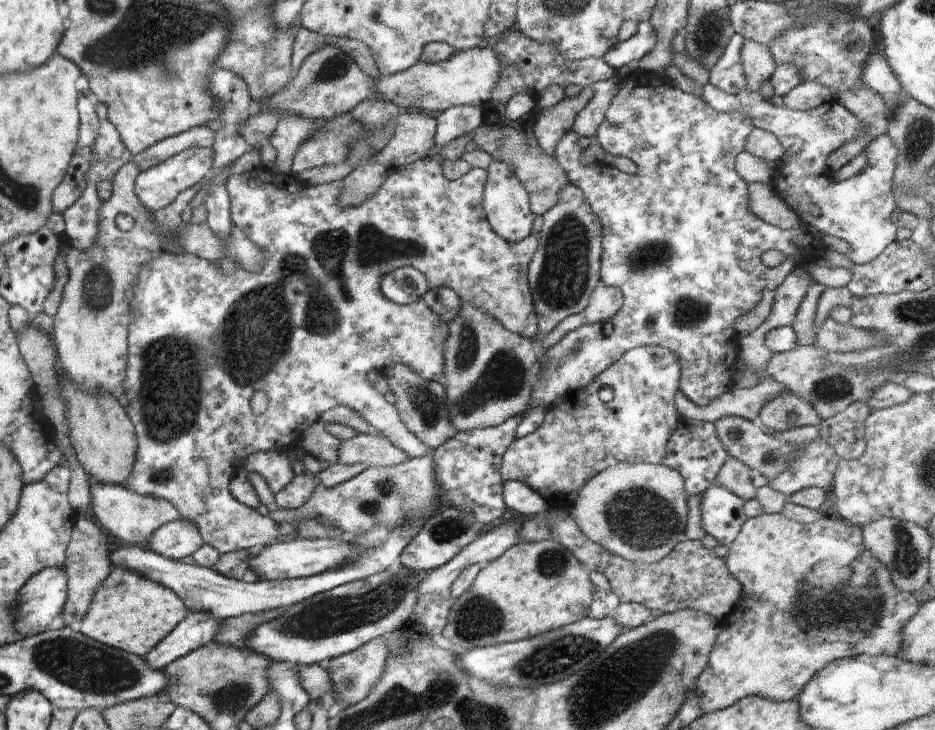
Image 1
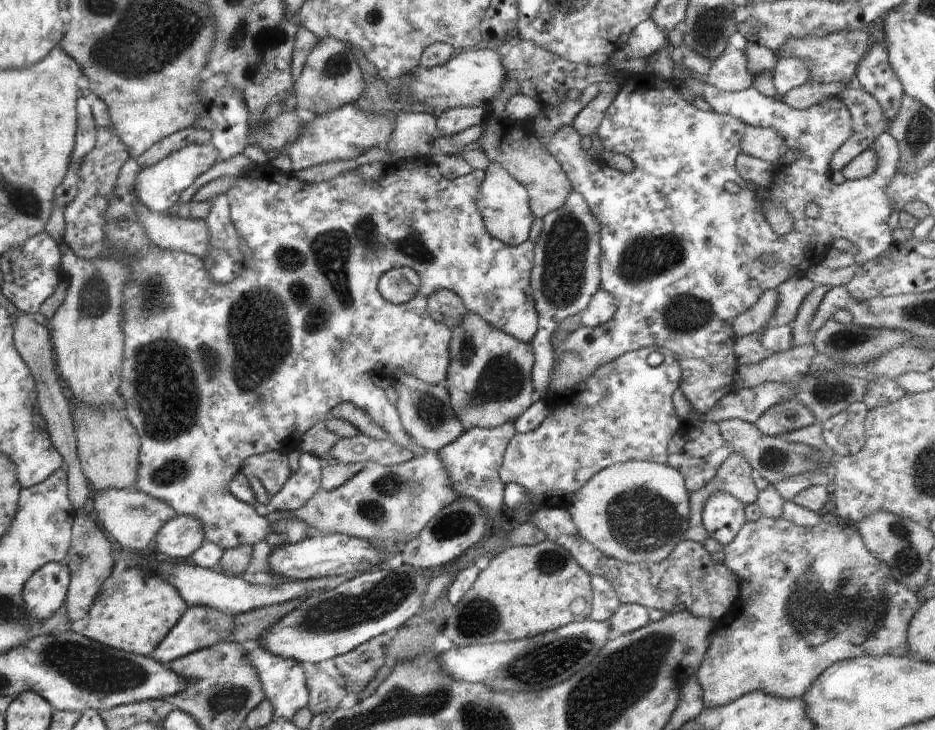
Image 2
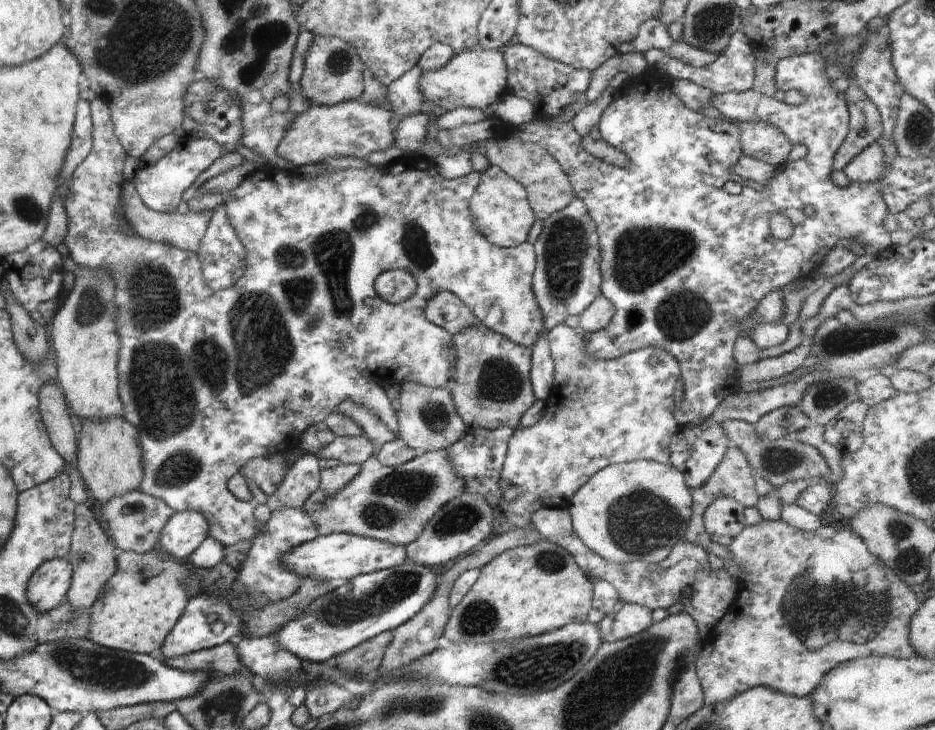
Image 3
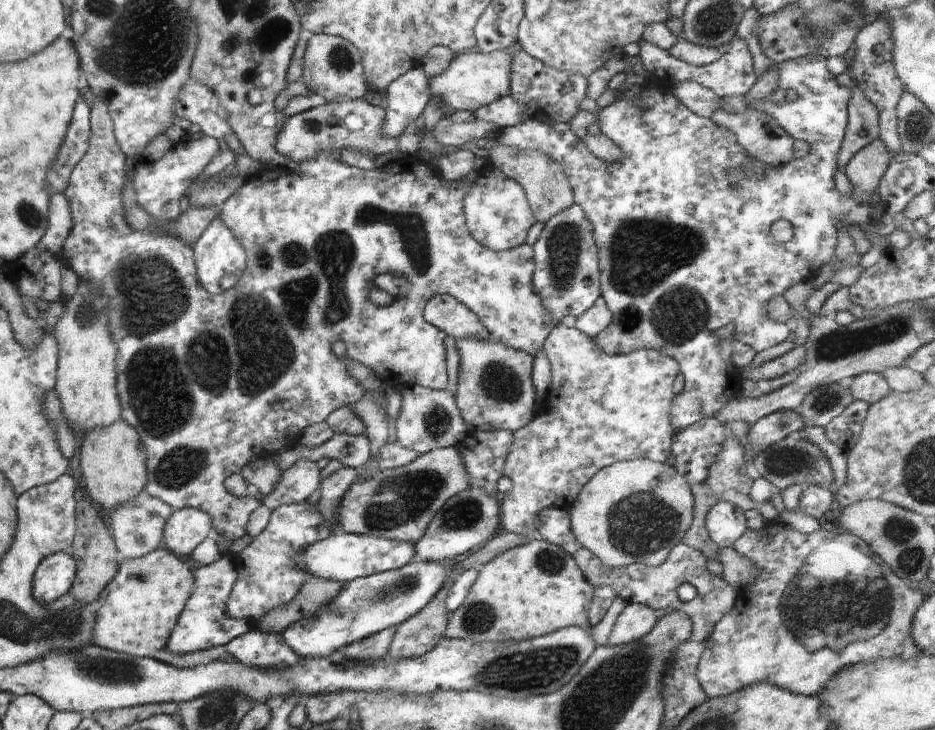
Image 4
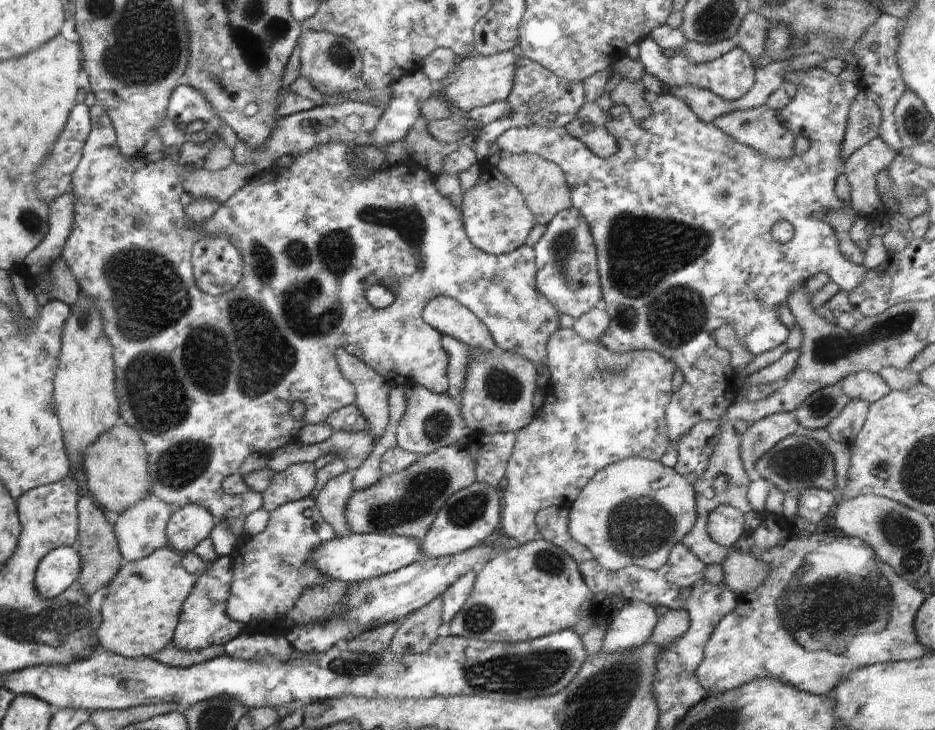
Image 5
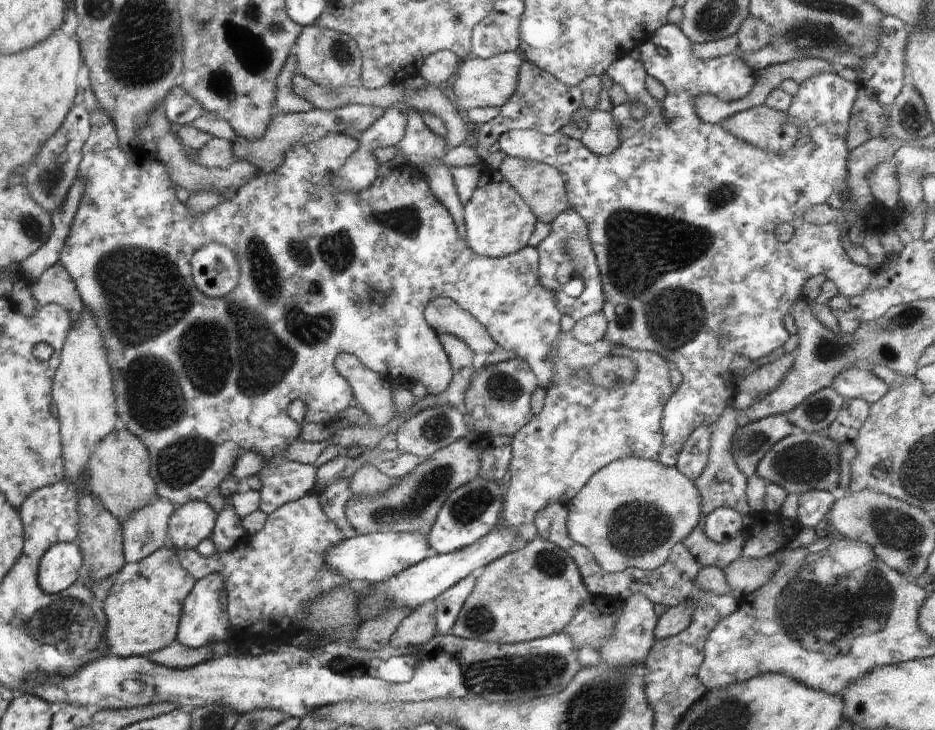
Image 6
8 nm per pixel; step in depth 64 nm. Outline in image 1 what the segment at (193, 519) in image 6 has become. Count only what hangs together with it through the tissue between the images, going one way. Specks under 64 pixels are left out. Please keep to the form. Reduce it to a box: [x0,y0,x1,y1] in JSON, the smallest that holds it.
[148,519,205,561]

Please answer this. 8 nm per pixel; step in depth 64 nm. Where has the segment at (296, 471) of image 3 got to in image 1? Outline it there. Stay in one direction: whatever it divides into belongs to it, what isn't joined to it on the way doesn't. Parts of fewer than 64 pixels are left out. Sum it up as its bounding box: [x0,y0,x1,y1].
[125,105,538,554]

